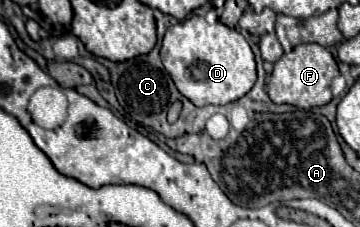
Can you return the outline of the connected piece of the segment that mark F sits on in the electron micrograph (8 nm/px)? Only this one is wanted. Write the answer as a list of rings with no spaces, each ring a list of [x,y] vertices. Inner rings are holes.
[[[299,44],[291,52],[283,54],[273,68],[269,80],[269,98],[275,104],[291,104],[303,110],[325,106],[331,102],[331,80],[339,74],[333,54],[319,44]]]

